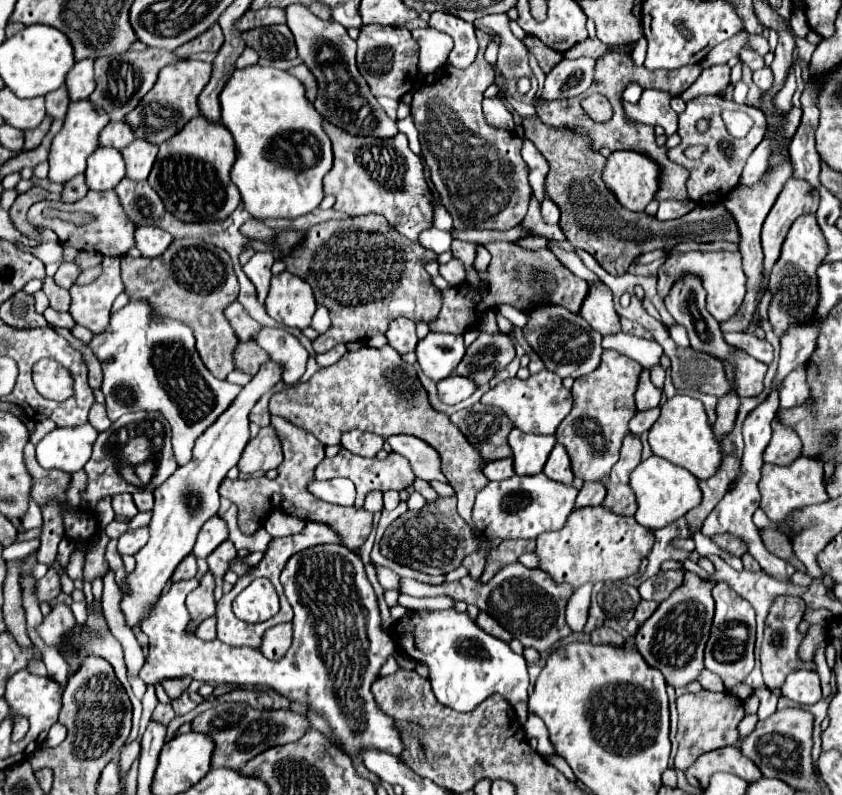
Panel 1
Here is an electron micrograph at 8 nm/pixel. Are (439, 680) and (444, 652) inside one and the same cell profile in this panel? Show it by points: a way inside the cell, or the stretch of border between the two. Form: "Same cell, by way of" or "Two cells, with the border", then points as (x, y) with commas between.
Same cell, by way of (444, 667)

